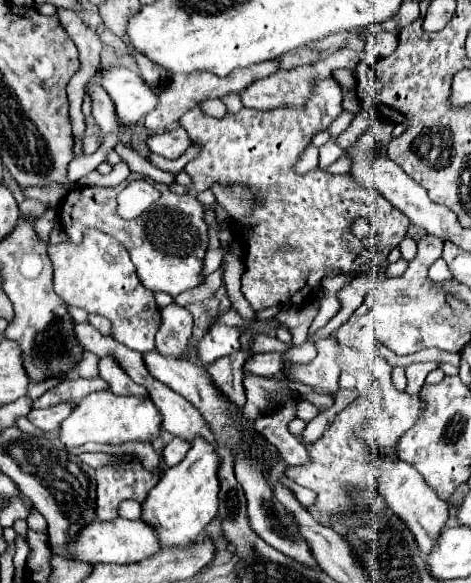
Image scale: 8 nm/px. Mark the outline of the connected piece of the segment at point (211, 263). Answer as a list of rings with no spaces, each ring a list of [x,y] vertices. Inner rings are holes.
[[[220,246],[215,250],[207,250],[204,257],[204,268],[202,272],[204,277],[216,271],[220,267],[223,255],[226,250],[227,247],[225,246]]]

